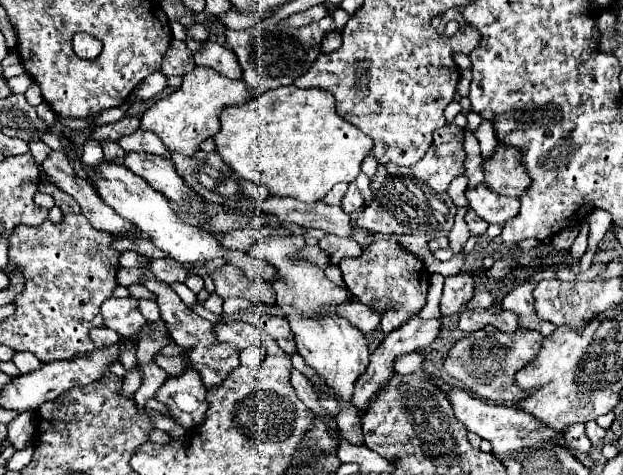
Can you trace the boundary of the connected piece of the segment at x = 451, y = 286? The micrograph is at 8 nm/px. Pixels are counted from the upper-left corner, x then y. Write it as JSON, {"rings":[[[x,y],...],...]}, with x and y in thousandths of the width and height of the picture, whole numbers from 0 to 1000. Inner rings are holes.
{"rings":[[[751,575],[722,579],[716,583],[716,600],[706,634],[706,659],[713,667],[726,667],[729,659],[742,655],[758,625],[761,625],[761,583]]]}

